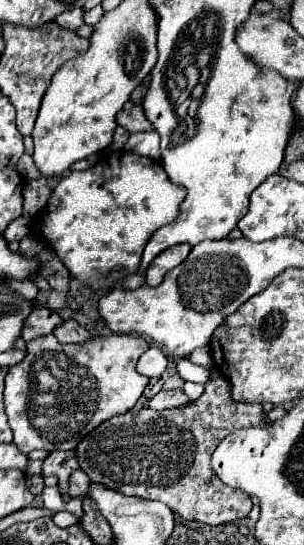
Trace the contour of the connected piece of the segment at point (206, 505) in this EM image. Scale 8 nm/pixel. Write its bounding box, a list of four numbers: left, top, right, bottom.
[75,367,263,525]

